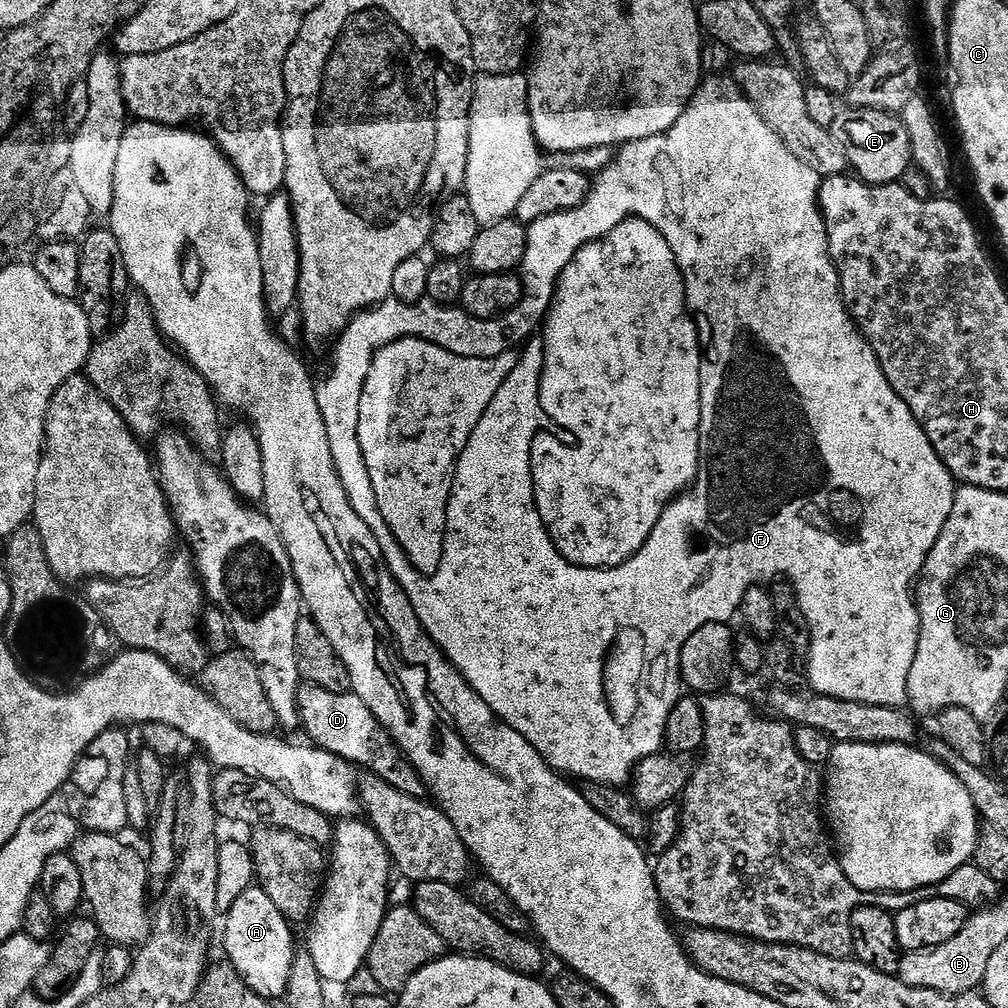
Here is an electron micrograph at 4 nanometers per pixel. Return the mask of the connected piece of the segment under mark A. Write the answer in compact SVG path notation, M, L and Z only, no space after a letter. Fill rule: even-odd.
M259 886L248 888L246 894L242 894L234 906L230 906L223 920L223 955L232 963L234 970L238 970L242 982L254 990L254 994L269 1002L279 1001L287 990L291 964L298 951L298 945L292 941L293 925Z

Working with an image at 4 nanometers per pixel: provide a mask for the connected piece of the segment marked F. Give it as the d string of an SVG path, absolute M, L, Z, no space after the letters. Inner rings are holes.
M712 76L703 81L696 93L692 96L692 101L684 107L684 113L678 118L678 122L674 122L674 126L670 130L666 130L657 136L651 136L645 140L635 140L629 144L619 145L616 157L610 162L610 166L606 166L602 171L595 173L594 179L591 181L588 189L588 197L586 202L582 202L582 206L578 206L574 210L566 210L558 214L550 214L546 218L538 218L538 222L527 225L528 245L525 248L525 256L522 263L522 279L524 281L524 299L516 308L511 308L505 316L499 316L497 320L479 320L470 315L465 315L464 320L440 320L441 305L434 303L433 300L427 298L420 301L419 304L407 304L395 298L389 298L382 304L377 304L374 308L369 308L352 317L352 321L346 325L343 332L340 333L335 341L336 353L332 356L332 373L329 374L328 380L320 380L316 386L316 397L318 398L318 410L322 410L322 422L326 422L326 434L330 438L330 454L334 454L334 466L338 470L338 474L342 478L342 486L346 490L346 494L350 498L350 502L354 506L354 510L358 514L358 518L362 518L362 522L366 522L366 526L370 526L370 530L374 534L374 538L378 538L378 546L384 555L384 561L388 563L389 570L392 571L392 577L402 586L404 593L410 598L410 606L414 606L414 614L418 614L418 622L422 622L424 633L428 635L438 647L444 651L444 656L451 661L452 665L457 668L464 676L464 681L471 686L474 691L480 695L482 702L486 702L486 706L490 706L490 710L497 718L503 720L514 730L518 730L518 734L522 734L522 738L526 738L526 742L530 742L530 746L534 746L534 750L538 750L544 755L544 760L558 774L571 778L576 782L587 782L590 784L610 784L613 786L624 786L632 779L633 772L636 771L643 760L650 758L656 752L661 751L665 747L665 736L667 734L667 719L670 718L671 711L682 697L682 681L680 679L680 655L682 654L682 646L686 646L686 642L690 642L690 634L694 634L697 630L702 630L702 626L707 624L727 624L740 611L740 603L742 598L746 598L746 590L757 586L768 586L773 582L783 578L787 583L793 585L796 590L796 597L802 606L802 610L806 614L806 622L812 631L812 651L806 657L808 663L808 672L806 668L806 680L810 685L813 693L821 696L833 696L839 700L849 700L850 702L862 702L863 704L873 704L874 706L890 706L891 708L904 708L908 702L908 679L910 678L910 666L914 666L914 654L918 650L918 642L920 641L920 615L916 609L916 601L914 599L914 585L917 583L920 572L924 569L926 558L930 554L930 550L934 546L934 542L938 542L938 538L942 534L942 530L946 526L946 518L950 518L950 510L954 506L954 498L956 497L957 485L952 479L952 475L946 470L946 466L938 458L938 454L934 450L934 446L930 446L930 438L926 438L926 434L922 430L922 426L914 418L914 414L906 406L906 402L902 402L902 398L898 398L898 394L890 386L890 382L886 378L886 374L882 370L880 360L874 354L874 350L868 345L868 341L856 327L852 320L852 315L848 312L848 308L844 304L844 296L840 293L840 275L836 272L836 266L832 262L832 255L828 253L828 235L826 234L826 226L824 225L824 214L820 211L820 182L821 176L814 170L810 170L810 166L806 166L794 154L790 154L790 150L786 146L786 142L782 142L782 138L778 138L778 134L774 134L774 130L770 130L770 126L766 126L766 122L761 118L756 108L745 96L744 91L740 89L735 79L724 76ZM627 220L645 220L654 226L654 230L658 230L658 234L662 234L662 238L666 238L666 242L670 242L670 250L674 250L674 258L678 262L681 274L684 275L684 298L688 302L688 311L694 317L696 327L700 334L700 347L702 349L702 359L700 362L700 405L702 406L702 418L700 419L700 465L698 466L698 474L696 475L696 483L688 489L687 492L676 497L669 504L668 509L662 514L662 518L658 518L658 526L654 526L654 530L650 534L650 538L646 538L646 542L642 546L642 550L638 550L638 554L631 556L625 564L619 564L616 568L581 568L579 563L567 560L560 553L557 541L546 530L546 526L542 522L542 518L538 514L538 506L536 505L536 483L532 477L532 434L542 436L544 434L544 426L548 421L548 415L544 413L544 404L540 400L540 383L542 382L542 374L544 373L543 365L524 364L520 369L515 369L514 374L509 375L503 384L498 386L498 394L494 398L490 398L485 409L480 410L473 421L472 430L468 433L468 438L464 442L464 460L461 460L459 480L457 480L455 496L452 499L452 508L450 508L450 516L448 516L448 536L446 536L446 556L444 557L443 567L436 576L435 580L423 580L416 572L409 567L404 555L401 555L400 548L397 548L396 540L392 536L386 534L383 520L380 519L380 513L376 512L376 503L373 503L373 495L371 485L368 484L368 477L364 471L363 460L360 460L360 449L356 444L356 404L359 400L361 381L367 371L370 371L372 358L370 352L377 352L384 348L384 341L405 340L412 337L418 340L425 340L431 344L442 346L442 350L450 350L450 354L458 354L466 358L486 358L492 360L495 356L502 356L505 353L514 356L517 350L526 351L528 346L535 350L536 355L540 356L544 353L544 341L541 339L544 321L548 318L548 312L552 309L552 299L556 296L556 287L562 278L562 274L566 270L566 266L570 266L570 262L574 262L574 258L578 258L578 254L590 242L606 238L606 234L610 234L610 230L614 230L618 226L622 226L622 222Z

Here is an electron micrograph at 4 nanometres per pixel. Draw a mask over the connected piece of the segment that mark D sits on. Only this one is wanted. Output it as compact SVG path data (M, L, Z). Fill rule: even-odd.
M301 683L296 713L300 715L302 732L309 736L307 739L315 747L326 750L353 766L359 766L361 769L364 767L365 773L382 778L390 786L394 786L394 790L410 798L424 800L429 795L418 770L394 742L392 735L384 729L382 722L374 718L370 706L366 706L366 702L362 702L362 698L358 698L355 692L334 694L330 690L322 690L322 686Z

